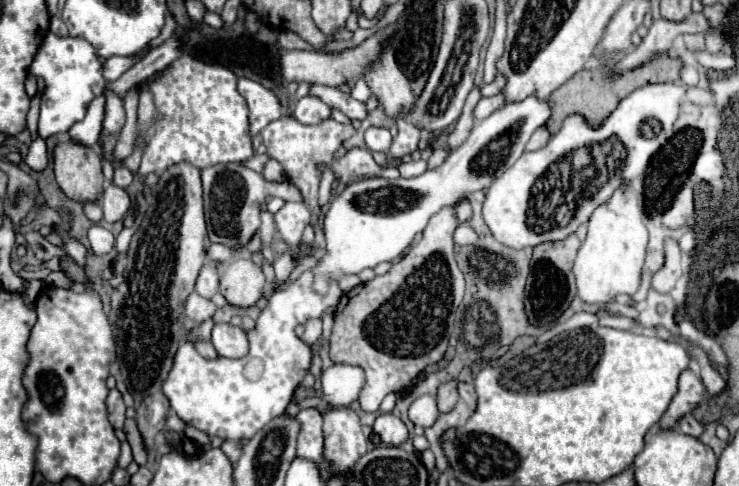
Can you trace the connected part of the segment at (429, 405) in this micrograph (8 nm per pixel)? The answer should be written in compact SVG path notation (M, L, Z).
M418 396L412 404L410 404L410 410L408 410L408 416L410 420L416 424L416 426L432 426L436 422L436 418L440 416L438 408L436 408L436 398L432 396Z

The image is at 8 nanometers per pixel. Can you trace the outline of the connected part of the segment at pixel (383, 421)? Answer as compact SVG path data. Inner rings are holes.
M380 414L372 428L388 446L400 446L402 442L408 440L408 428L394 414Z

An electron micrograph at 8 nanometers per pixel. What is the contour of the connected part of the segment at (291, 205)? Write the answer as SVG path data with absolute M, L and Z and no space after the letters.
M286 202L276 214L276 226L280 232L280 238L288 246L298 246L304 244L302 232L310 224L310 210L304 206L304 202Z

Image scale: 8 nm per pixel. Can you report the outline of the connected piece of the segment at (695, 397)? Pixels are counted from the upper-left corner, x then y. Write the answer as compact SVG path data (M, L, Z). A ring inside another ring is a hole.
M686 368L682 374L680 374L680 380L678 380L678 392L676 396L672 398L668 410L666 410L666 416L662 420L662 428L674 428L678 418L692 412L692 408L696 404L700 404L700 400L704 400L706 396L706 388L700 380L700 376L696 372L692 372L690 368Z

